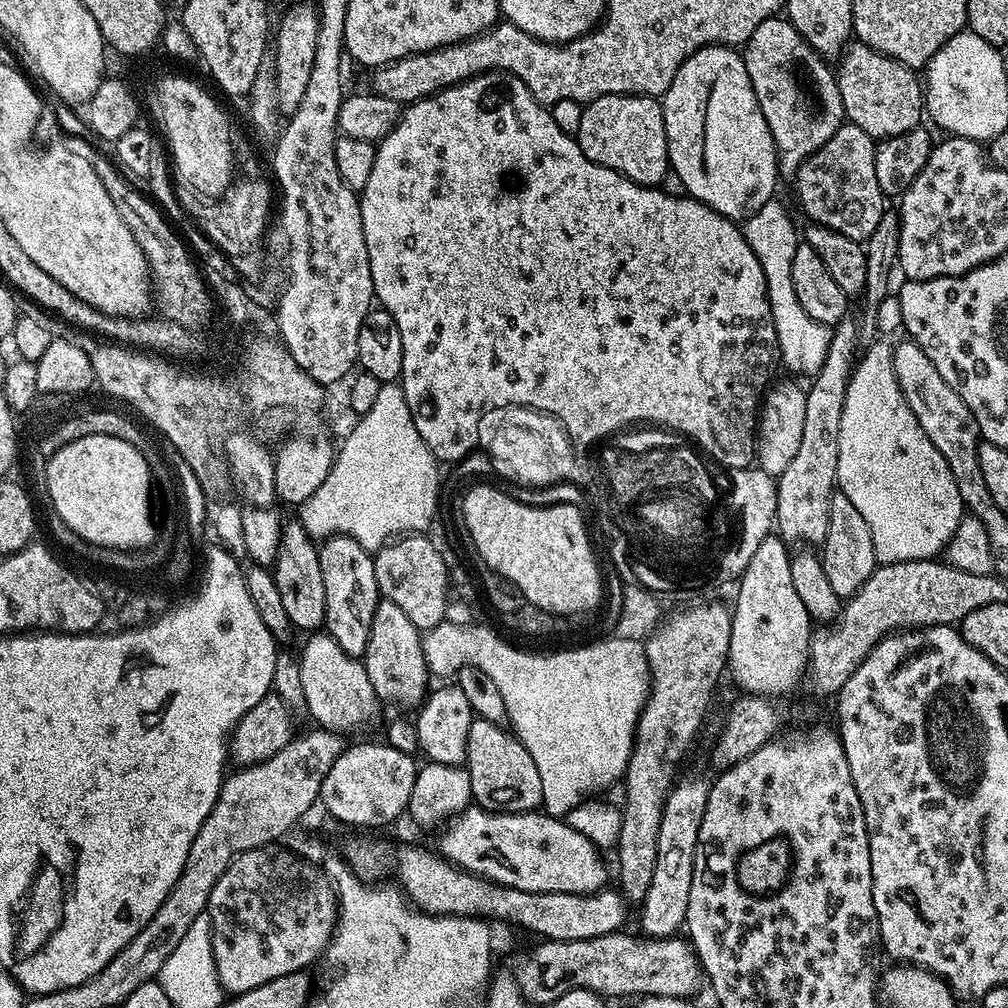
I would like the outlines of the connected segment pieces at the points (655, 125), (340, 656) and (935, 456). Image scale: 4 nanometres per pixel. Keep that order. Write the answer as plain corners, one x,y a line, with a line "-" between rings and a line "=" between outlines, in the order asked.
600,96
597,100
587,101
582,114
582,126
578,126
578,134
574,139
586,158
630,178
635,184
658,186
670,168
664,106
655,96
=
312,634
307,638
309,640
305,642
304,649
298,652
300,673
302,674
304,708
316,719
315,723
319,727
326,728
330,732
348,734
351,728
366,723
375,714
378,701
374,694
374,686
370,686
370,678
366,674
363,663
357,657
346,654
346,650
342,650
342,646
338,646
338,642
334,642
332,636
=
877,339
874,344
863,349
858,363
853,367
852,380
848,383
842,410
842,430
838,434
836,483
839,491
844,492
850,502
854,502
866,526
870,526
874,554
880,564
930,560
939,557
940,551
949,543
947,563
953,564
958,570
970,570
970,574
989,574
993,571
993,559
986,526
976,516
966,515
966,507
950,466
926,438
903,397
894,372
893,345
884,340
887,339

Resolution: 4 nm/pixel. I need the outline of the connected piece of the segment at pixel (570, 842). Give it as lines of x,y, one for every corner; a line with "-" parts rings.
469,806
443,825
439,855
451,864
484,880
493,880
507,888
527,892
553,892
554,894
590,894
601,891
608,880
608,868
604,865
601,849
574,830
564,818
549,816
543,810
535,812
487,812
484,808

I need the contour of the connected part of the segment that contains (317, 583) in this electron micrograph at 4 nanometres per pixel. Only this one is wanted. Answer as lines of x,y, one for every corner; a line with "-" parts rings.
299,519
283,521
281,540
274,563
275,585
281,595
282,606
292,626
299,631
314,632
324,625
326,612
326,588
323,585
320,549

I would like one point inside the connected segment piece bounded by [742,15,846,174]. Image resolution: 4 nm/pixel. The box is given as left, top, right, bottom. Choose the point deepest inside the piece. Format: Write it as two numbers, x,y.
799,95

